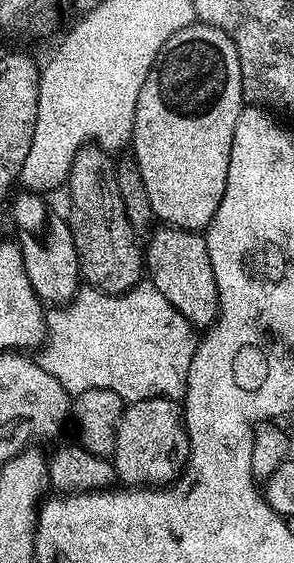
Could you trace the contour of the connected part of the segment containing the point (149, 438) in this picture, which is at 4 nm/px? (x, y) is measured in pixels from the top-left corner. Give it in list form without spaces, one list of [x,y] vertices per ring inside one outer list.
[[[157,396],[141,400],[135,404],[126,404],[116,430],[116,442],[112,459],[117,479],[126,486],[166,486],[182,475],[186,459],[190,453],[190,439],[186,433],[184,412],[179,401],[166,396]]]

